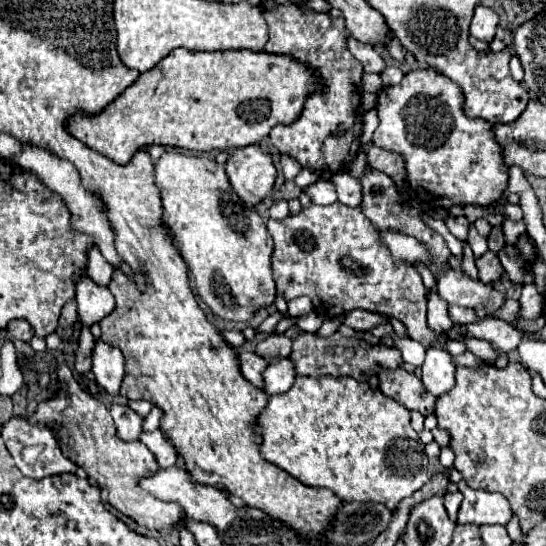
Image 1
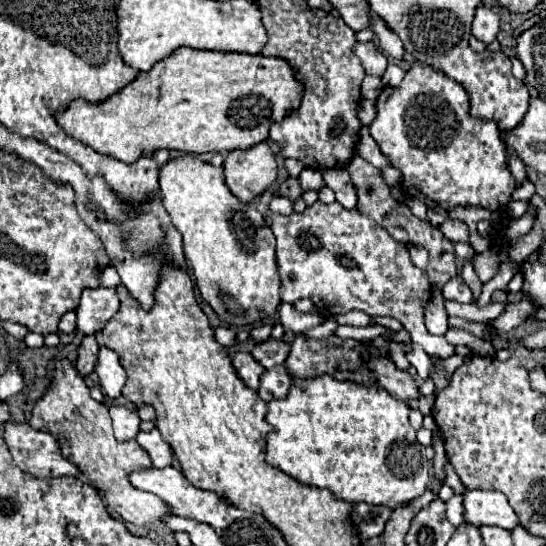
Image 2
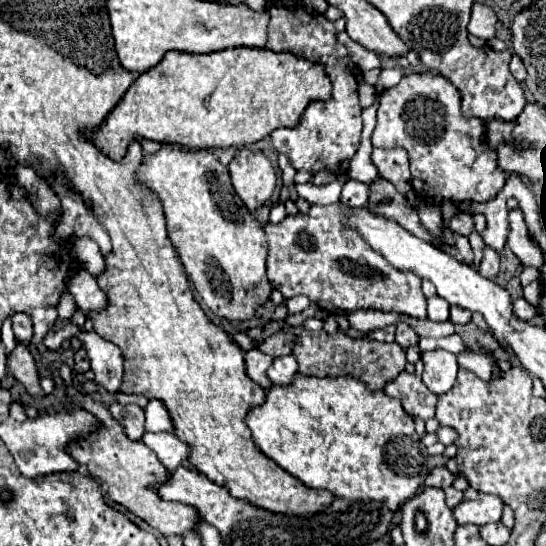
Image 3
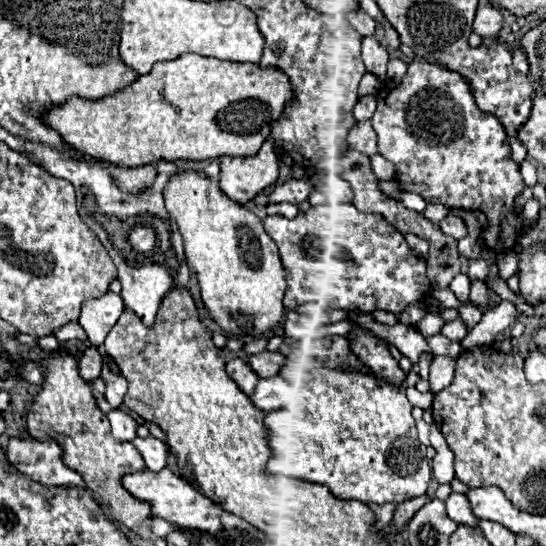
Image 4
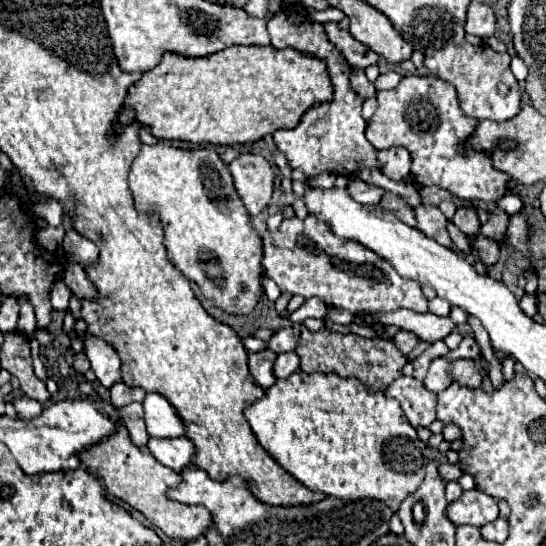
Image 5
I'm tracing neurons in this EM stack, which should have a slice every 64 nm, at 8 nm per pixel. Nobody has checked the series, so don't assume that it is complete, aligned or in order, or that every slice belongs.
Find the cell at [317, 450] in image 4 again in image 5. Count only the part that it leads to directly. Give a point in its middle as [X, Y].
[337, 438]

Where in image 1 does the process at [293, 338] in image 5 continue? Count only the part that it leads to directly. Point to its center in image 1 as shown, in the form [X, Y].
[274, 348]

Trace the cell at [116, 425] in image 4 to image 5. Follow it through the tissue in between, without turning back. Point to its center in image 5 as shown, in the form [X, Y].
[132, 416]

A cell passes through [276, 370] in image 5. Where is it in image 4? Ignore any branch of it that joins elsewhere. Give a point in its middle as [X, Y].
[270, 394]

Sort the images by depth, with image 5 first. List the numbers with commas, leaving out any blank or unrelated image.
5, 3, 1, 2, 4

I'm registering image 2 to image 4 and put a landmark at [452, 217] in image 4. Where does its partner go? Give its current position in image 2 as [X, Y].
[452, 222]

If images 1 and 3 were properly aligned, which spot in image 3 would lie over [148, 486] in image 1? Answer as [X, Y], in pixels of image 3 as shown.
[148, 486]

